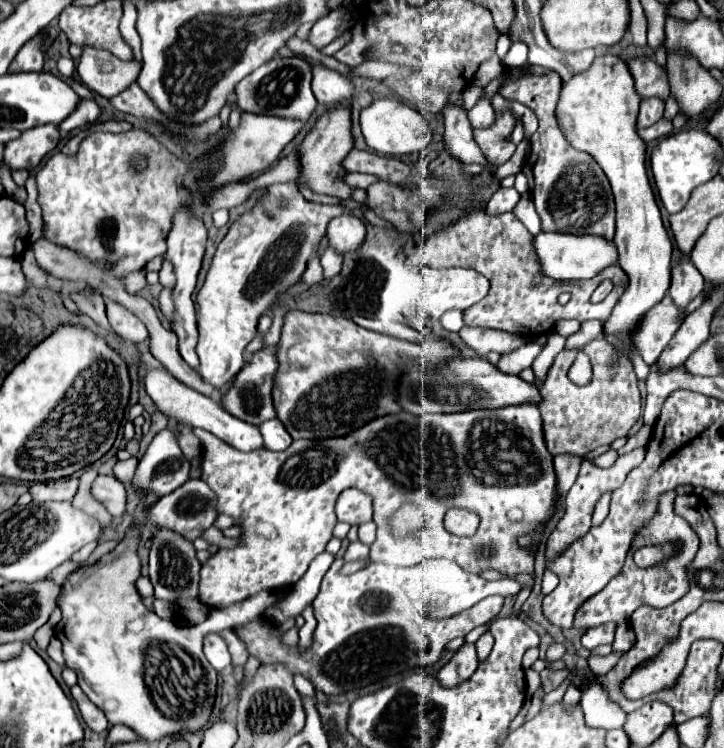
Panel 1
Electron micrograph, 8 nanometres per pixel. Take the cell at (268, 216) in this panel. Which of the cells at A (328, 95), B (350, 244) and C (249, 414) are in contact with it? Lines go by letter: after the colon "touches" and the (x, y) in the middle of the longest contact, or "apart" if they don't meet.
A: apart
B: touches (334, 218)
C: touches (241, 369)

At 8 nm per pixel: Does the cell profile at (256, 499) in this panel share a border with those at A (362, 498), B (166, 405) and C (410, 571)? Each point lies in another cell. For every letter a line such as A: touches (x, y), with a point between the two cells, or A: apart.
A: touches (343, 490)
B: touches (225, 441)
C: touches (422, 560)

